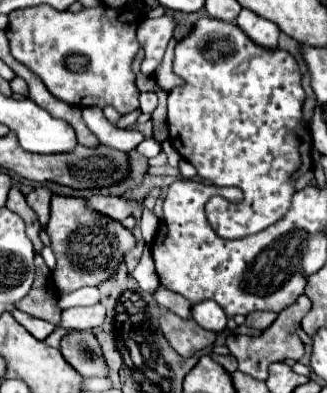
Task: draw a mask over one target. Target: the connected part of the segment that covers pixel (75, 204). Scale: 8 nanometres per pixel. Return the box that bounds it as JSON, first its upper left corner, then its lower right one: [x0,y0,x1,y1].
[45,197,135,295]

